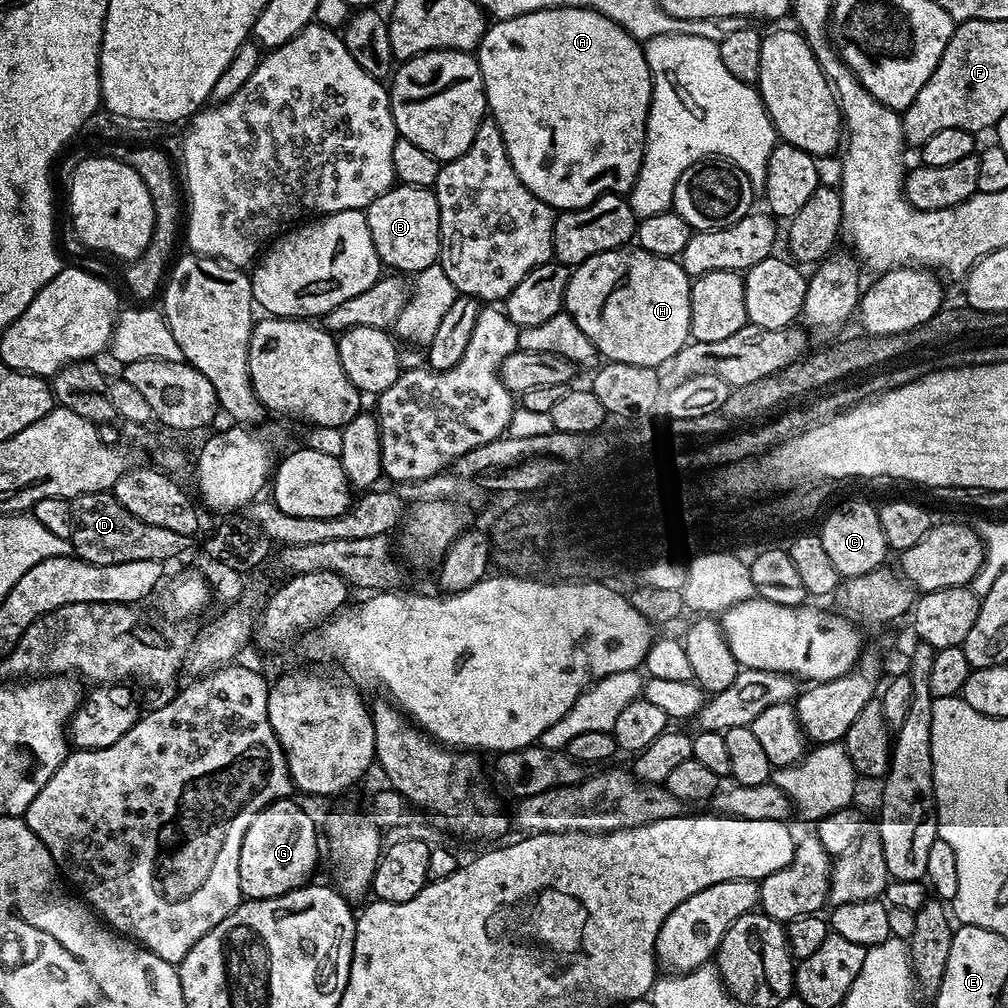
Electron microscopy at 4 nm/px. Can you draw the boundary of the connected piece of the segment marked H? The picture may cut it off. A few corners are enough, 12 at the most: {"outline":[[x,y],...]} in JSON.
{"outline":[[638,246],[571,269],[563,311],[605,361],[689,343],[692,280]]}

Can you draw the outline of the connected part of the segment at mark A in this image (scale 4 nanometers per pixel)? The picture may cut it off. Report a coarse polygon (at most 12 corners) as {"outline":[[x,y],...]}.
{"outline":[[589,8],[484,29],[487,111],[554,210],[627,194],[652,75]]}

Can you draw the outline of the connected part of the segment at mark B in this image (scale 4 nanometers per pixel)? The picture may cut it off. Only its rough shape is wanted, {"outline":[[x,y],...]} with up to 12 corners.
{"outline":[[397,183],[366,209],[381,265],[440,259],[432,188]]}

